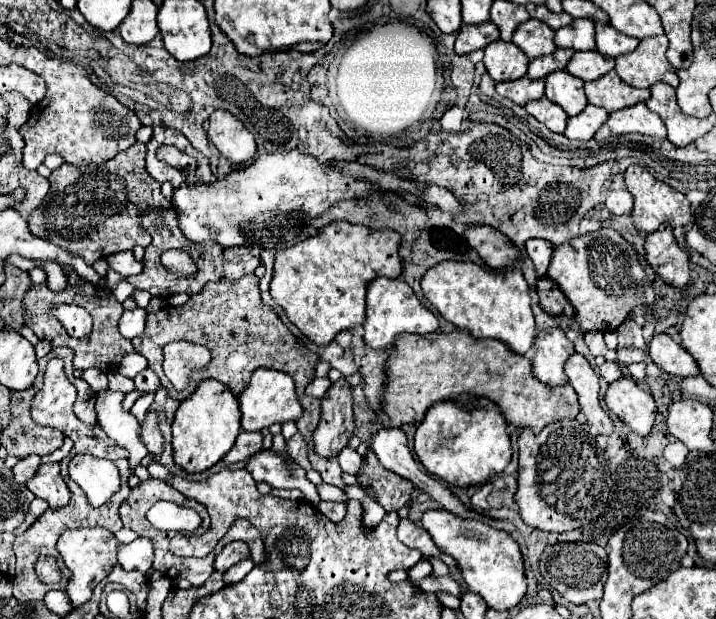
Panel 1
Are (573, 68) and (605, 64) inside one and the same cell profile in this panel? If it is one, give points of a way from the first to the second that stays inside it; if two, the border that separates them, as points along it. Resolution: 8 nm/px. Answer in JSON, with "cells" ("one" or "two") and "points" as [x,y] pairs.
{"cells":"one","points":[[589,63]]}

